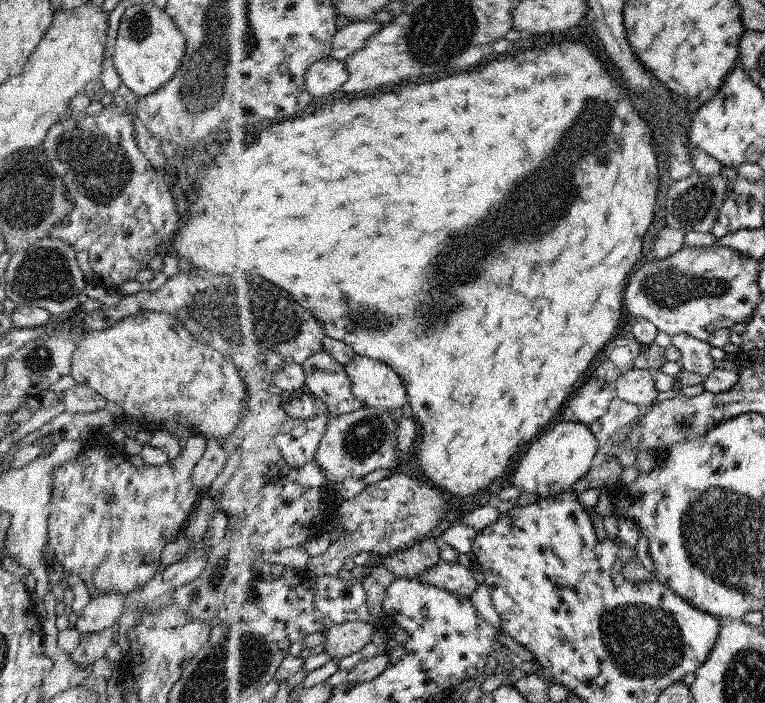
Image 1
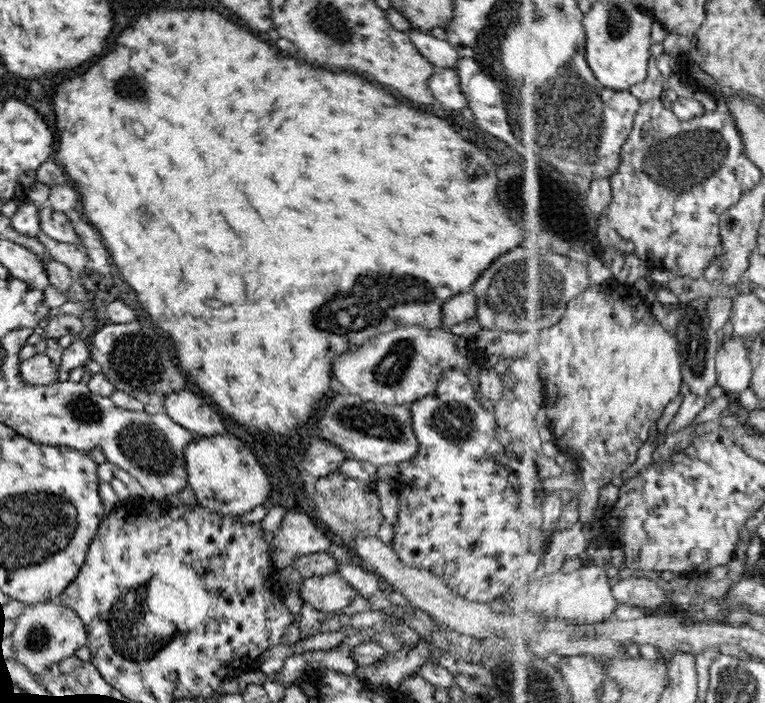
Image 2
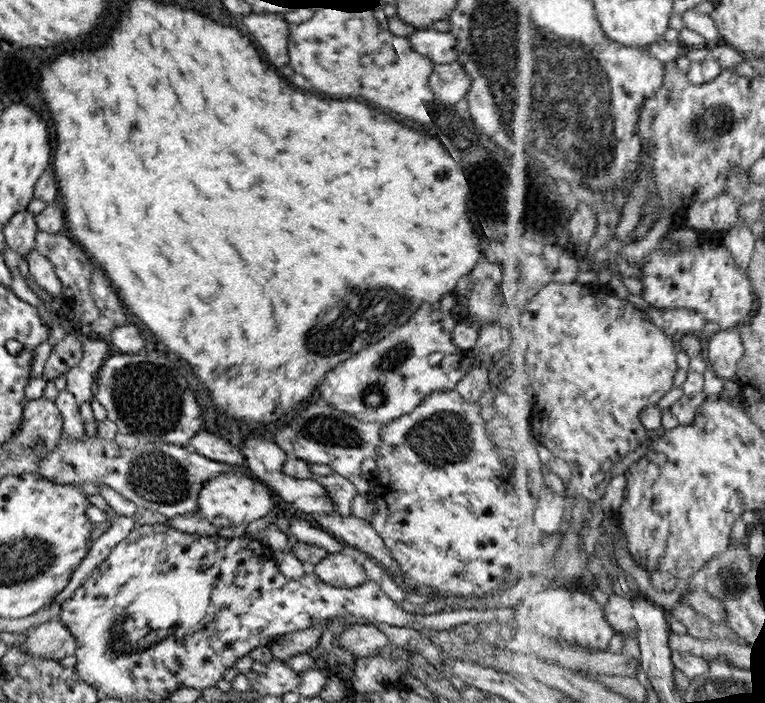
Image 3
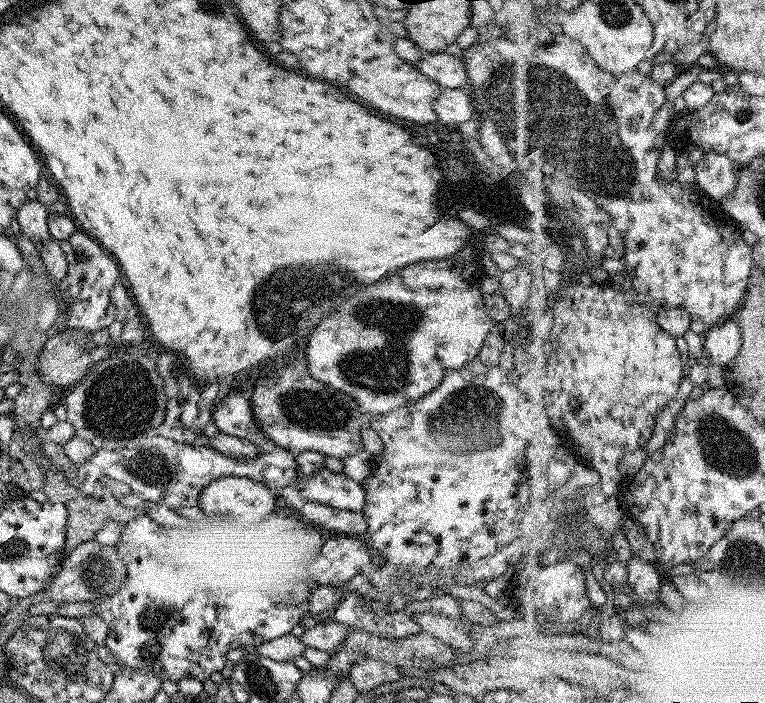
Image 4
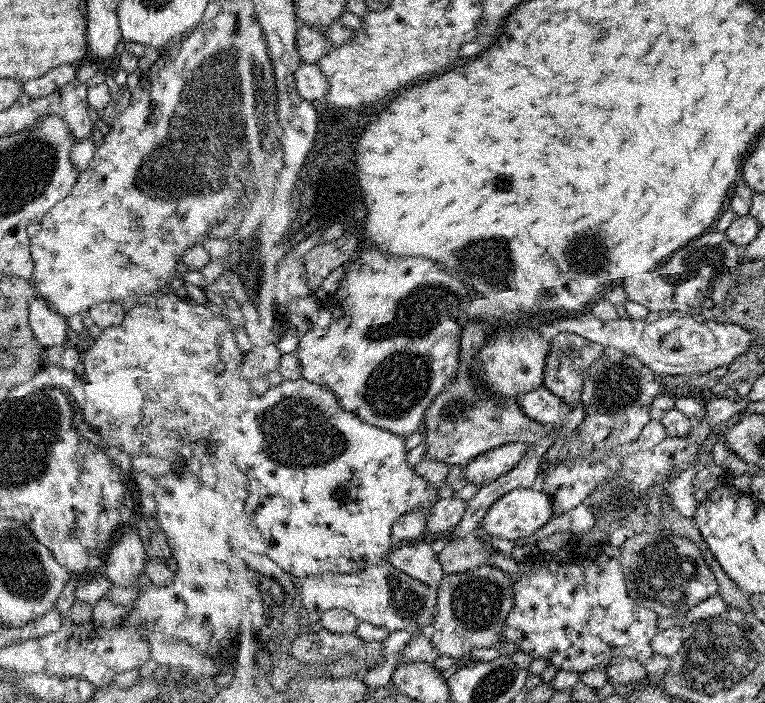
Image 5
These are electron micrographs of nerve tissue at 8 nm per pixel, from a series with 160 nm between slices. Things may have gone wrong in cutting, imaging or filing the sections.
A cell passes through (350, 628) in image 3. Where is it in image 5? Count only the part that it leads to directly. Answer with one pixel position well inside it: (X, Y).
(474, 606)

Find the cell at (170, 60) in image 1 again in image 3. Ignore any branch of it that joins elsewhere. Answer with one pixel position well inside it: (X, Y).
(633, 1)

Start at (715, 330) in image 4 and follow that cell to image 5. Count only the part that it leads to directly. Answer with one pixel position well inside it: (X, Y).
(48, 328)

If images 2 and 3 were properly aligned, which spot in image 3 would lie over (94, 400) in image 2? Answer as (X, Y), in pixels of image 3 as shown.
(110, 438)

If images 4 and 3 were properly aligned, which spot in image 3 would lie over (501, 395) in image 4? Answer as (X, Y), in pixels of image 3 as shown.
(478, 416)

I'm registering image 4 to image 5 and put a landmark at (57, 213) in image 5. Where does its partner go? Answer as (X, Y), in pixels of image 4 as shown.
(725, 220)

